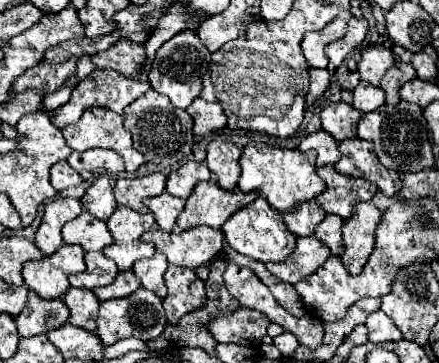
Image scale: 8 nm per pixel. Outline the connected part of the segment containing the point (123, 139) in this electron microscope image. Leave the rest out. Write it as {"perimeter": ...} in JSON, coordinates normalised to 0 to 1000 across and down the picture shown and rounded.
{"perimeter":[[[198,298],[189,309],[189,320],[175,331],[175,342],[157,342],[157,347],[144,353],[144,375],[148,375],[153,397],[162,408],[171,408],[175,419],[212,413],[212,408],[248,408],[248,413],[262,413],[285,441],[285,468],[289,474],[308,474],[321,452],[330,452],[330,435],[321,430],[321,419],[312,419],[303,408],[303,386],[298,386],[294,364],[280,347],[280,320],[276,314],[262,314],[248,298]]]}

